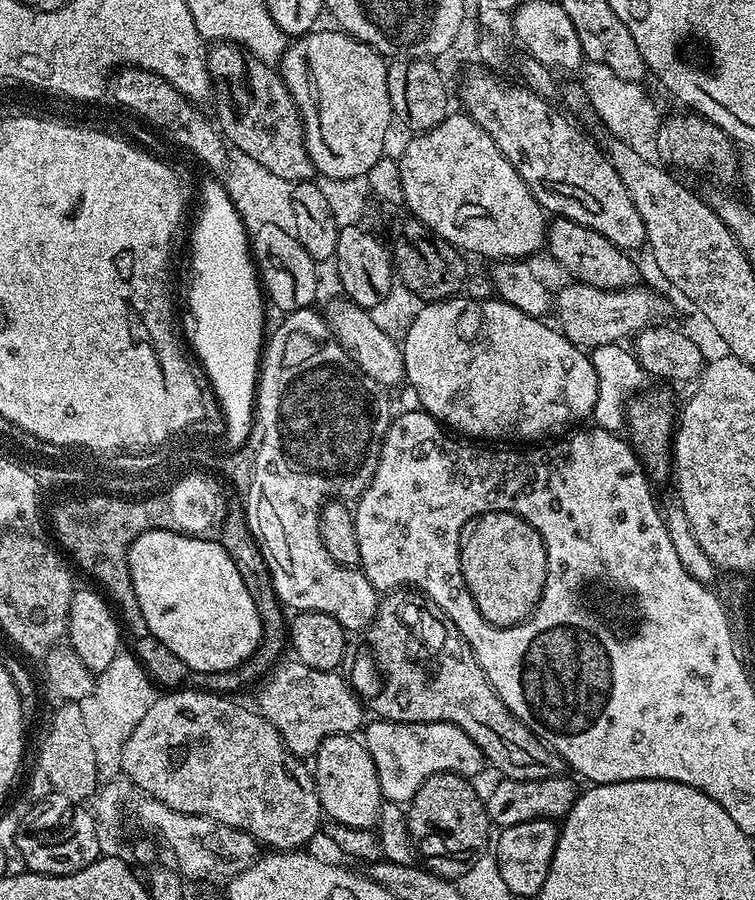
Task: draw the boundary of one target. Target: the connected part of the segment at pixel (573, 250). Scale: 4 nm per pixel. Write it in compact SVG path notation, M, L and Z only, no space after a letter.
M556 218L547 225L546 252L566 271L576 272L575 279L579 283L599 288L627 288L637 283L636 268L632 265L633 257L629 253L614 246L614 242L602 238L602 234L573 220Z

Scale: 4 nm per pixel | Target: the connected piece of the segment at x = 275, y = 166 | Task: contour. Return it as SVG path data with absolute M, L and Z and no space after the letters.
M216 42L206 53L216 100L215 119L225 141L293 186L311 181L317 171L306 150L300 111L279 71L256 56L246 55L236 44Z

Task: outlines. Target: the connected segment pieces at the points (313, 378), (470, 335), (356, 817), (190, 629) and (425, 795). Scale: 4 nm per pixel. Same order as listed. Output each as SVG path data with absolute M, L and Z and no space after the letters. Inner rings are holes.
M311 306L287 313L277 323L276 329L267 337L262 349L260 375L256 386L256 415L254 420L258 425L258 436L260 432L260 445L255 445L254 448L256 454L254 482L250 482L250 490L246 493L246 503L243 505L244 514L248 517L252 537L256 539L260 547L260 553L266 558L268 569L272 575L273 590L276 592L281 605L285 609L295 610L296 612L330 614L349 633L363 633L368 625L376 619L378 593L374 585L365 578L363 571L339 564L326 552L326 547L322 544L322 537L319 534L319 518L321 508L328 501L355 501L366 490L366 486L370 486L370 482L374 478L374 470L378 466L378 458L382 450L382 442L386 438L386 430L394 419L394 411L392 412L391 406L388 405L387 395L389 396L389 393L385 391L382 385L374 382L374 378L365 374L356 365L354 358L350 358L350 354L346 354L344 347L332 337L332 332L328 329L328 323L325 322L323 315L315 307Z
M464 294L446 300L433 300L415 309L415 315L409 322L406 331L402 336L402 347L404 349L404 375L407 387L416 391L420 399L419 407L431 414L434 419L439 420L445 429L459 434L464 438L471 438L476 442L520 442L516 440L528 440L524 442L536 442L539 436L555 430L559 424L568 424L571 420L588 420L593 415L595 403L598 399L598 377L591 364L589 353L571 344L564 337L564 333L552 328L539 316L522 314L514 306L505 304L499 298L488 300L470 300Z
M352 734L326 738L318 746L310 767L316 780L320 811L329 821L351 828L375 829L380 818L382 797L378 770L365 744Z
M150 530L134 538L128 551L128 565L149 636L172 650L188 670L206 674L228 672L254 655L263 638L258 608L250 598L250 587L242 582L242 574L238 574L238 566L234 566L230 554L226 554L220 544L213 540L199 540L197 536L186 536L182 532Z
M440 772L430 777L420 787L418 794L414 794L412 803L407 805L408 833L423 859L425 856L428 860L441 860L441 864L434 868L438 876L459 878L464 873L465 861L480 850L475 848L482 847L488 840L490 821L486 800L483 795L476 793L472 784L475 783L469 777Z

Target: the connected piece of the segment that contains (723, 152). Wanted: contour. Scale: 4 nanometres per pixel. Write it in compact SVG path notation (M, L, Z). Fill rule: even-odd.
M691 110L679 111L672 112L669 116L667 113L658 126L659 163L672 170L681 168L684 172L697 172L700 176L709 176L712 182L719 182L721 185L730 183L732 179L733 183L738 176L737 145L705 116L698 116ZM716 180L721 180L721 182Z

